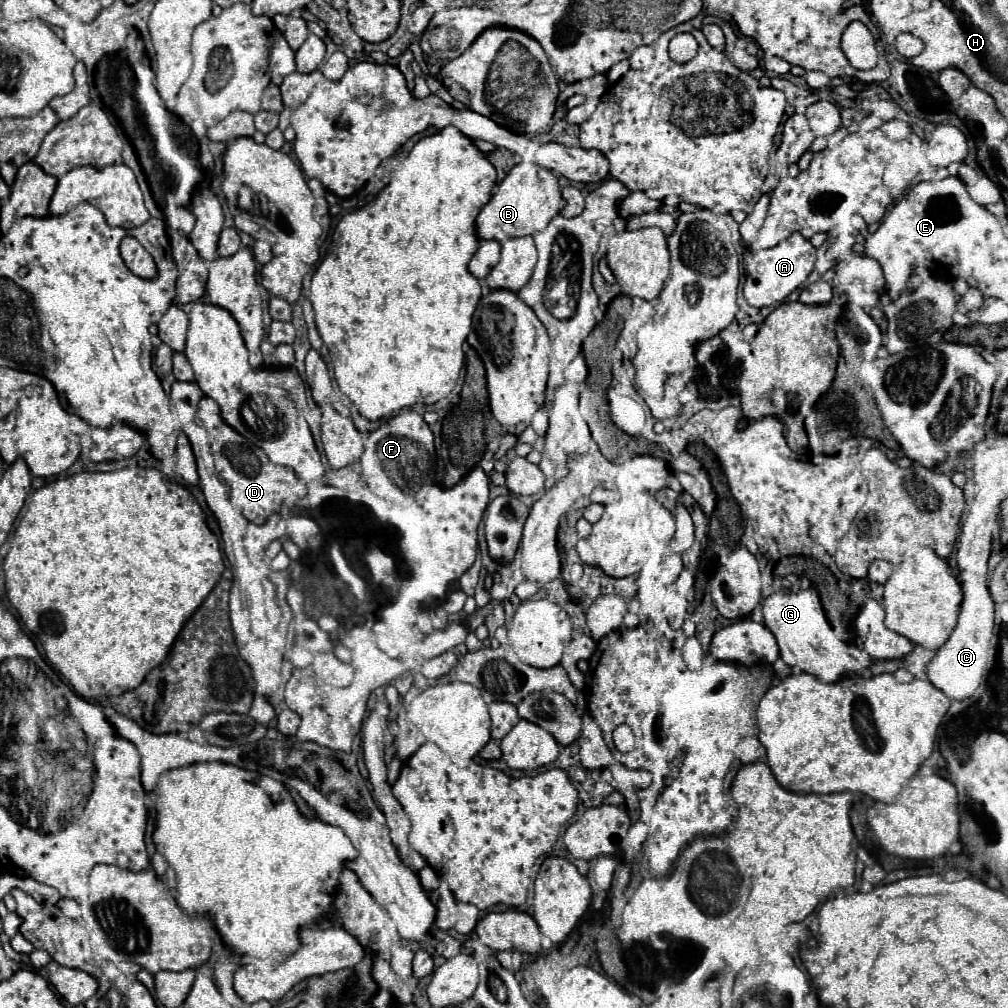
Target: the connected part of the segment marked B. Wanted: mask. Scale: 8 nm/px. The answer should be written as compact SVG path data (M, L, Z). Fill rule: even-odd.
M519 163L511 167L511 171L503 177L503 181L495 187L489 203L479 211L475 219L475 233L479 239L505 241L509 237L525 237L535 235L545 229L547 223L561 213L565 201L561 197L561 189L557 183L557 175L541 165Z

